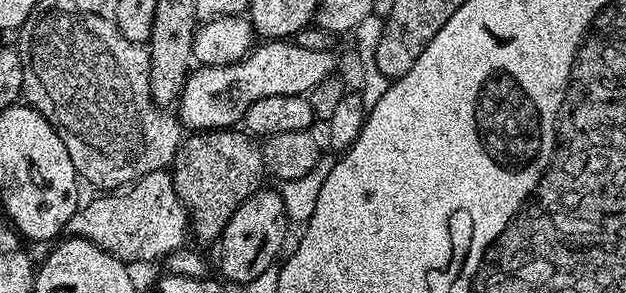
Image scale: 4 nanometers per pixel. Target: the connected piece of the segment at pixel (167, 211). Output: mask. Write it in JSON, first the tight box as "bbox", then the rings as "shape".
{"bbox":[66,170,190,265],"shape":[[[167,170],[142,176],[130,189],[97,196],[88,204],[77,206],[66,228],[69,236],[90,241],[128,265],[148,263],[151,259],[163,260],[171,251],[185,246],[184,238],[187,240],[190,235],[188,210],[178,197]]]}

